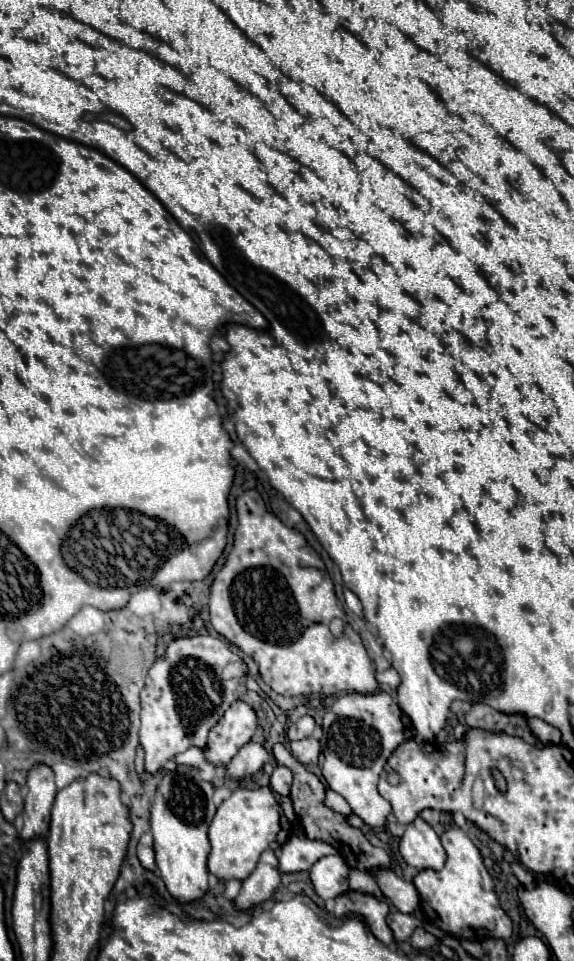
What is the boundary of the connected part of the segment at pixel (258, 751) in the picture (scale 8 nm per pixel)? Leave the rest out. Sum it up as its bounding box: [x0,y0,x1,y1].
[226,742,270,780]

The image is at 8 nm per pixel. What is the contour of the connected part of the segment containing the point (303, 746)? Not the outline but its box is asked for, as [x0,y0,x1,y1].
[290,738,320,764]

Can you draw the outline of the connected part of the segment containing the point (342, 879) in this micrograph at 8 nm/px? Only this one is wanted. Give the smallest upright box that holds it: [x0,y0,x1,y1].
[310,856,350,900]

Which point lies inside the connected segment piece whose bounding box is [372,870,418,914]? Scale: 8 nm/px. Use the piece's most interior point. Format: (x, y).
(402, 894)

